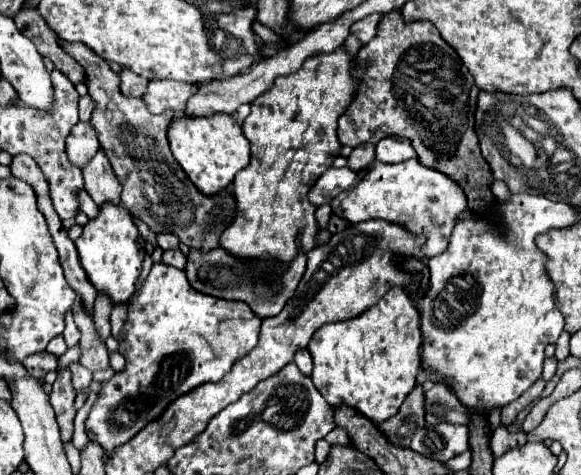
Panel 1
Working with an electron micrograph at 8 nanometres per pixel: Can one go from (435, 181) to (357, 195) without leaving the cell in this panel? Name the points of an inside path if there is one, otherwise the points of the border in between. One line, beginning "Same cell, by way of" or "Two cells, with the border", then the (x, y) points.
Same cell, by way of (408, 173), (395, 187), (363, 193)

